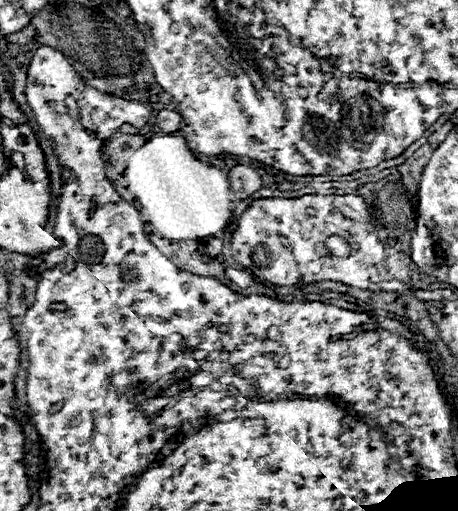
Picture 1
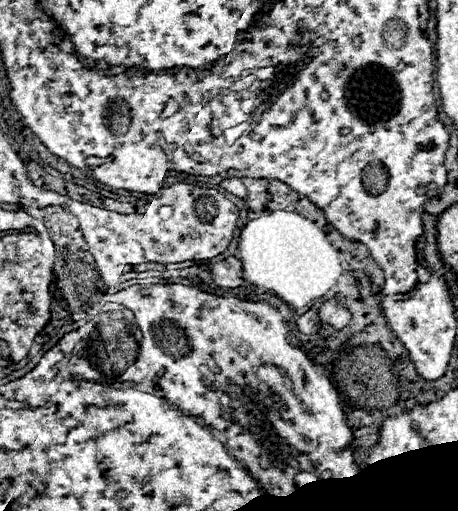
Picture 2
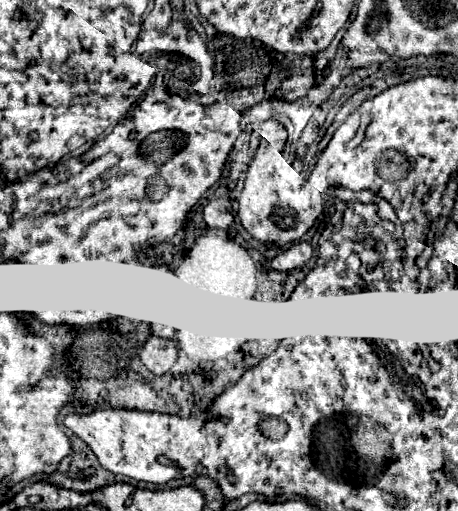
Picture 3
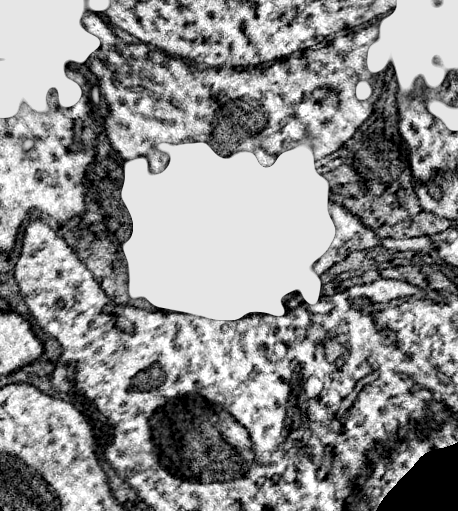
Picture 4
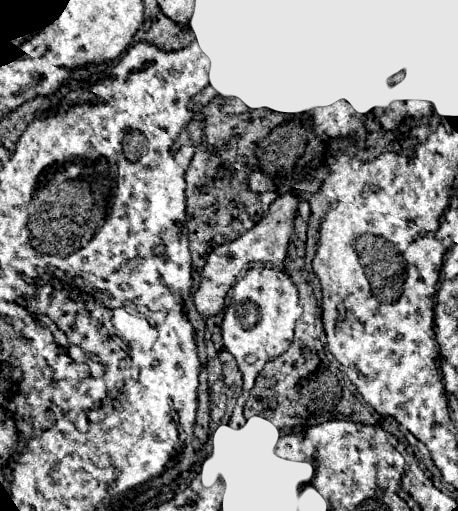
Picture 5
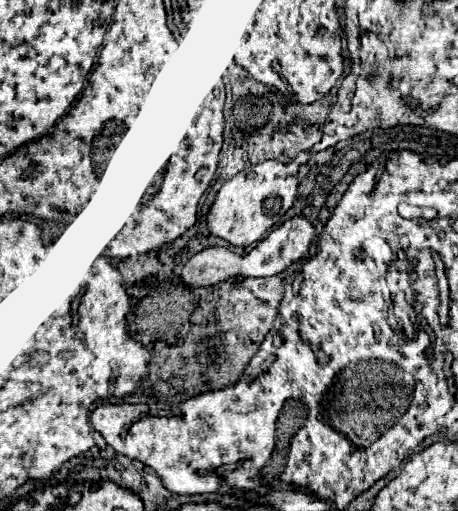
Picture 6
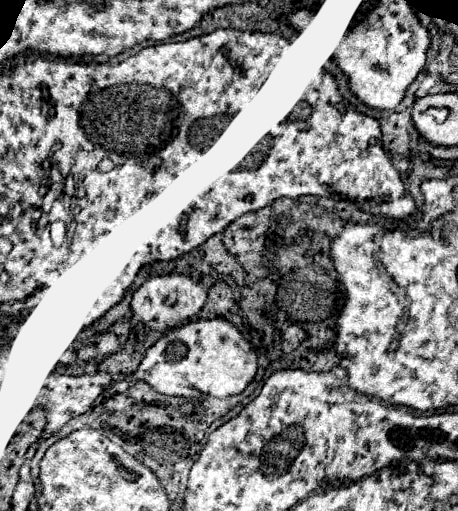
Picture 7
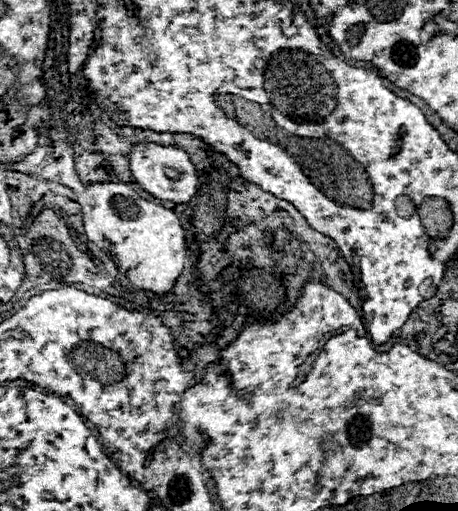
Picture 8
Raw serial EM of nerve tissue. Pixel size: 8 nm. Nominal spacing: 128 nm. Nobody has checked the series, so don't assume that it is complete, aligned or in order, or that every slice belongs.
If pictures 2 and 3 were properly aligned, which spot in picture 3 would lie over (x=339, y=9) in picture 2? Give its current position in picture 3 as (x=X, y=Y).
(x=436, y=455)

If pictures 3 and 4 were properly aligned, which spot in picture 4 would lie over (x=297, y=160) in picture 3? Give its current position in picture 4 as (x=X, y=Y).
(x=340, y=265)

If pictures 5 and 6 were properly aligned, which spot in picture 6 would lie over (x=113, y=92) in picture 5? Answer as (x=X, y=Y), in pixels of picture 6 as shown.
(x=263, y=459)

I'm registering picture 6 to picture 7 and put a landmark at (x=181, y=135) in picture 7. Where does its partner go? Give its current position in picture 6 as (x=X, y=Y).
(x=331, y=398)

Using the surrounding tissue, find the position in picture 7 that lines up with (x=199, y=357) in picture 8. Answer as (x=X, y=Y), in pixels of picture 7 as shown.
(x=318, y=369)

